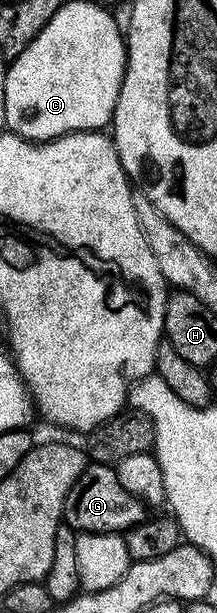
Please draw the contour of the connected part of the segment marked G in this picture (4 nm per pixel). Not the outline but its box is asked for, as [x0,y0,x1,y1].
[63,463,145,534]

